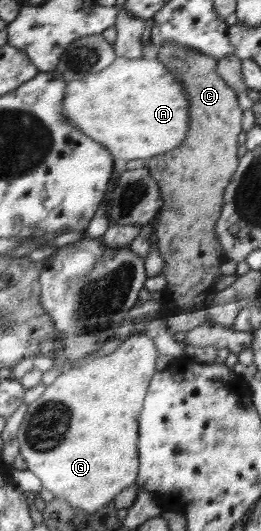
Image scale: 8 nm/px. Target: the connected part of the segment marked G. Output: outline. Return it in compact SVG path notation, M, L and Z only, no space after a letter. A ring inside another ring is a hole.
M132 334L112 353L89 358L87 362L75 365L75 367L63 371L51 385L45 388L45 391L43 391L38 399L28 405L17 433L17 441L20 447L19 453L21 453L21 457L23 457L25 463L27 463L28 470L32 471L40 479L42 487L51 491L55 498L66 499L69 505L74 506L76 509L95 513L111 503L114 497L118 496L119 493L137 483L138 468L141 467L141 459L138 457L138 436L141 435L140 418L143 402L147 395L147 389L149 389L149 383L158 373L157 369L155 369L156 361L157 348L153 343L153 338L147 334Z

